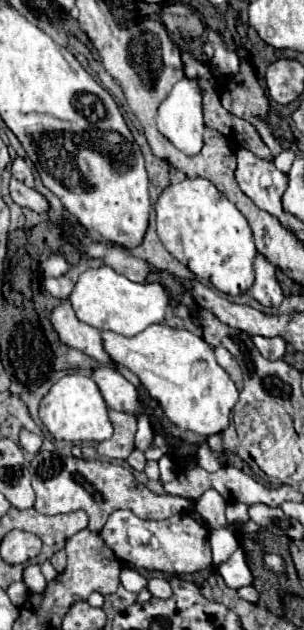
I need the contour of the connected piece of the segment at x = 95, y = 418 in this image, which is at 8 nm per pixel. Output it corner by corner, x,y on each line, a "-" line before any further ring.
78,373
64,375
52,389
42,397
38,417
42,419
44,427
52,433
58,441
72,441
72,443
86,443
86,441
104,441
110,439
114,433
114,427
108,419
108,407
100,395
98,385

